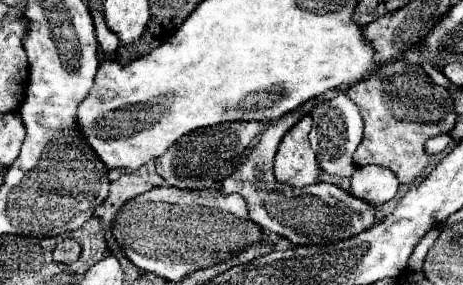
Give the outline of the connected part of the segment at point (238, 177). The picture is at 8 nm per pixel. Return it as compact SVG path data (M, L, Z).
M314 100L306 102L304 106L300 106L298 110L282 116L280 120L276 120L276 124L272 124L264 134L260 144L254 148L254 152L248 156L248 160L228 178L224 178L220 192L230 194L230 192L238 192L244 194L246 202L248 202L248 212L250 218L260 224L264 230L270 230L272 234L278 234L286 240L290 240L292 244L328 244L328 242L338 242L344 238L352 238L368 228L372 228L374 218L376 218L376 206L366 204L362 200L358 200L356 196L352 196L350 192L334 186L334 184L326 184L326 182L316 182L310 186L304 186L302 192L282 192L286 186L276 182L274 172L272 172L272 162L274 162L274 154L276 148L282 140L282 136L304 116L312 110Z

